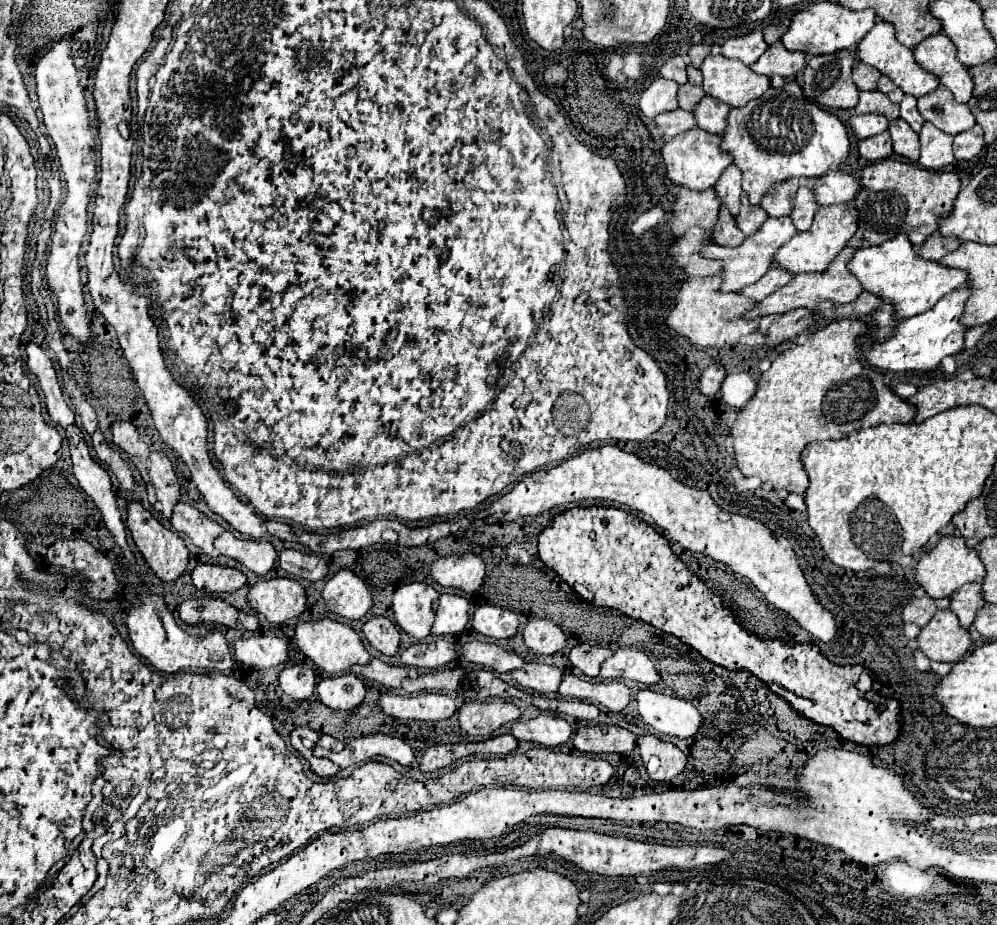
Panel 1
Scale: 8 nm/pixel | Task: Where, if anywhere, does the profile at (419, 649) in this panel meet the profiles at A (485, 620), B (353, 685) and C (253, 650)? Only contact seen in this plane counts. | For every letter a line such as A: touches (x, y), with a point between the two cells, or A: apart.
A: apart
B: apart
C: apart

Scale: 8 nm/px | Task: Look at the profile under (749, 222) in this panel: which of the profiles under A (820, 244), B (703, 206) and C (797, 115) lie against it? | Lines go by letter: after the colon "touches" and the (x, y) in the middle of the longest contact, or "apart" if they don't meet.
A: apart
B: apart
C: touches (749, 199)

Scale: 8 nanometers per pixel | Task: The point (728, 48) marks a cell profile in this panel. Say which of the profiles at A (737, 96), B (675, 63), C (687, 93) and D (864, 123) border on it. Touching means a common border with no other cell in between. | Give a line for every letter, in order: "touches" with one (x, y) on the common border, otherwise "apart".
A: touches (736, 59)
B: apart
C: apart
D: apart

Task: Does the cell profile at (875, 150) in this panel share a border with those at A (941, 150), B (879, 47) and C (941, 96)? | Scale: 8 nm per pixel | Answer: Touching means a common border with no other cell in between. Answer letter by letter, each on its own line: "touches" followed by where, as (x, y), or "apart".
A: apart
B: apart
C: apart

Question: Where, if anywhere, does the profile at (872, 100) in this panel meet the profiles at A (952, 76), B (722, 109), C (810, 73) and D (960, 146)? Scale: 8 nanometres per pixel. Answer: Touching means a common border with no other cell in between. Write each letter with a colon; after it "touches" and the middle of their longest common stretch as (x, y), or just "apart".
A: apart
B: apart
C: touches (858, 101)
D: apart

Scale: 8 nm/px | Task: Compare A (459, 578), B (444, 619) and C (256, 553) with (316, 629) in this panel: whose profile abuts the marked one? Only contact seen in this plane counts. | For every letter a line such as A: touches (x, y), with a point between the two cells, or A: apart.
A: apart
B: apart
C: apart

